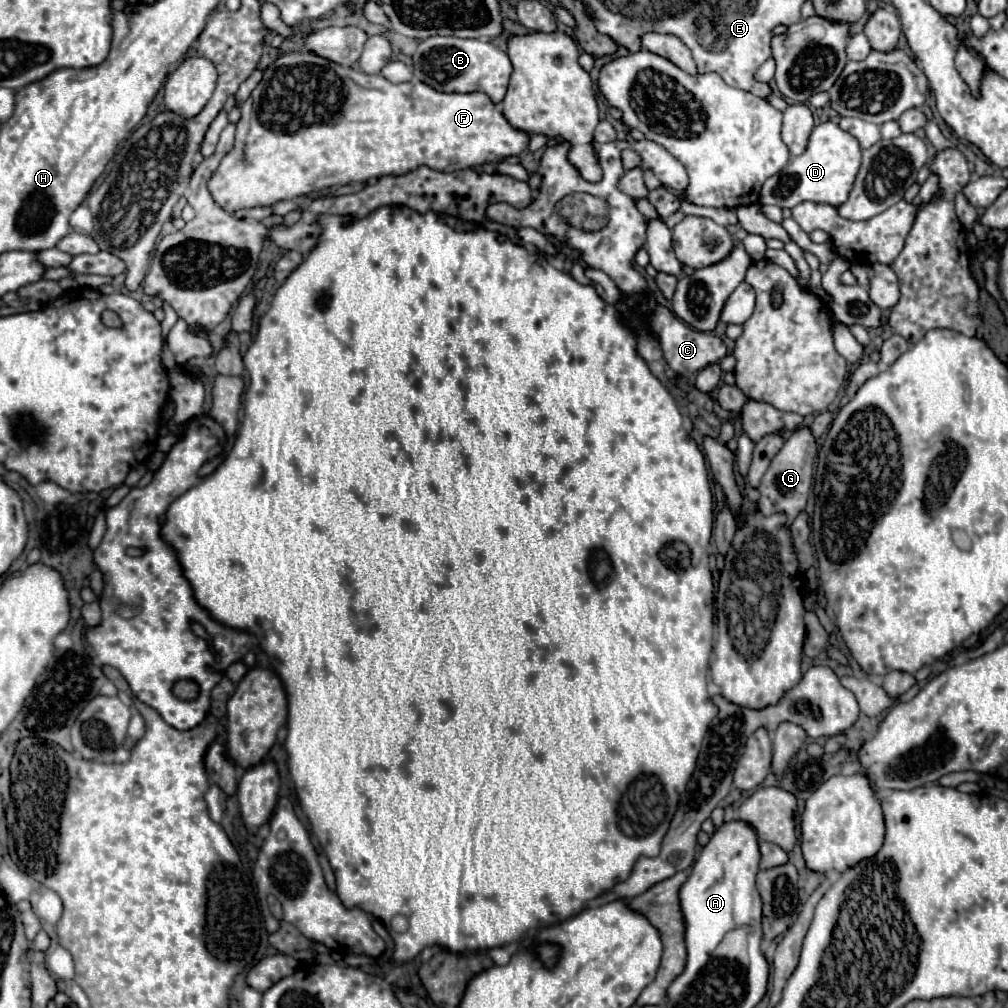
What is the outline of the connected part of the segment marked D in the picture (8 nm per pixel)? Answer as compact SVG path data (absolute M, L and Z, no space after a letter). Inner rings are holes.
M823 122L813 128L807 150L801 156L791 158L779 174L771 176L763 184L759 194L759 204L793 208L809 200L809 202L841 206L851 192L859 166L861 166L861 148L857 138L841 130L835 122Z

